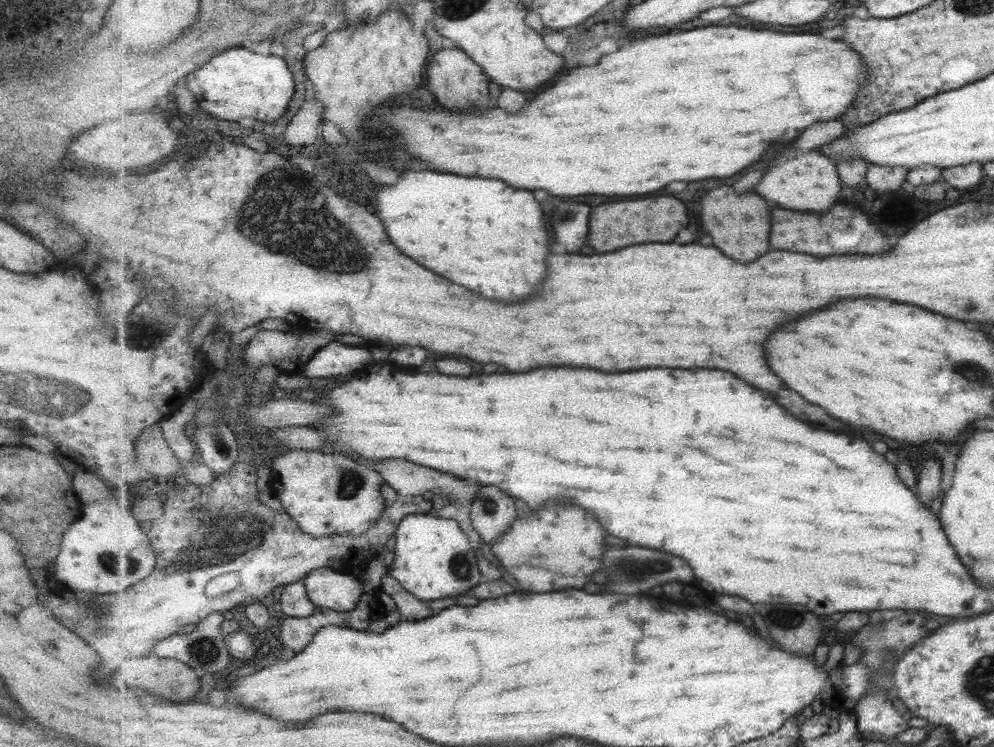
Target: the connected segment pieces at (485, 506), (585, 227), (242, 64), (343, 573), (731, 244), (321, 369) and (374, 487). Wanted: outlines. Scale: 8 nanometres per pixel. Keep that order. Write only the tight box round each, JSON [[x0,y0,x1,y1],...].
[[470,486,518,545],[553,202,591,252],[184,46,295,126],[305,566,364,612],[703,186,772,262],[300,342,371,378],[270,450,386,538]]

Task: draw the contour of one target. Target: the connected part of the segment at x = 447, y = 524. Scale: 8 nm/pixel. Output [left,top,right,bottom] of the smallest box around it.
[390,514,481,600]

